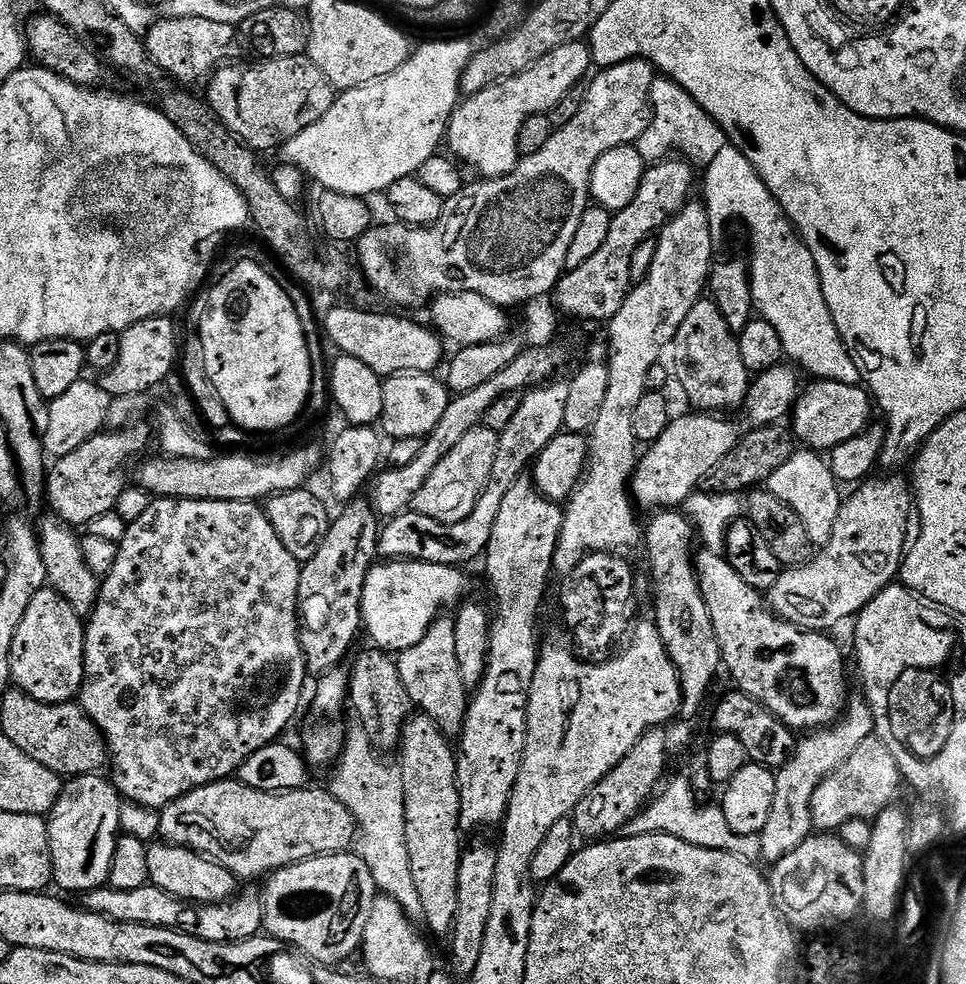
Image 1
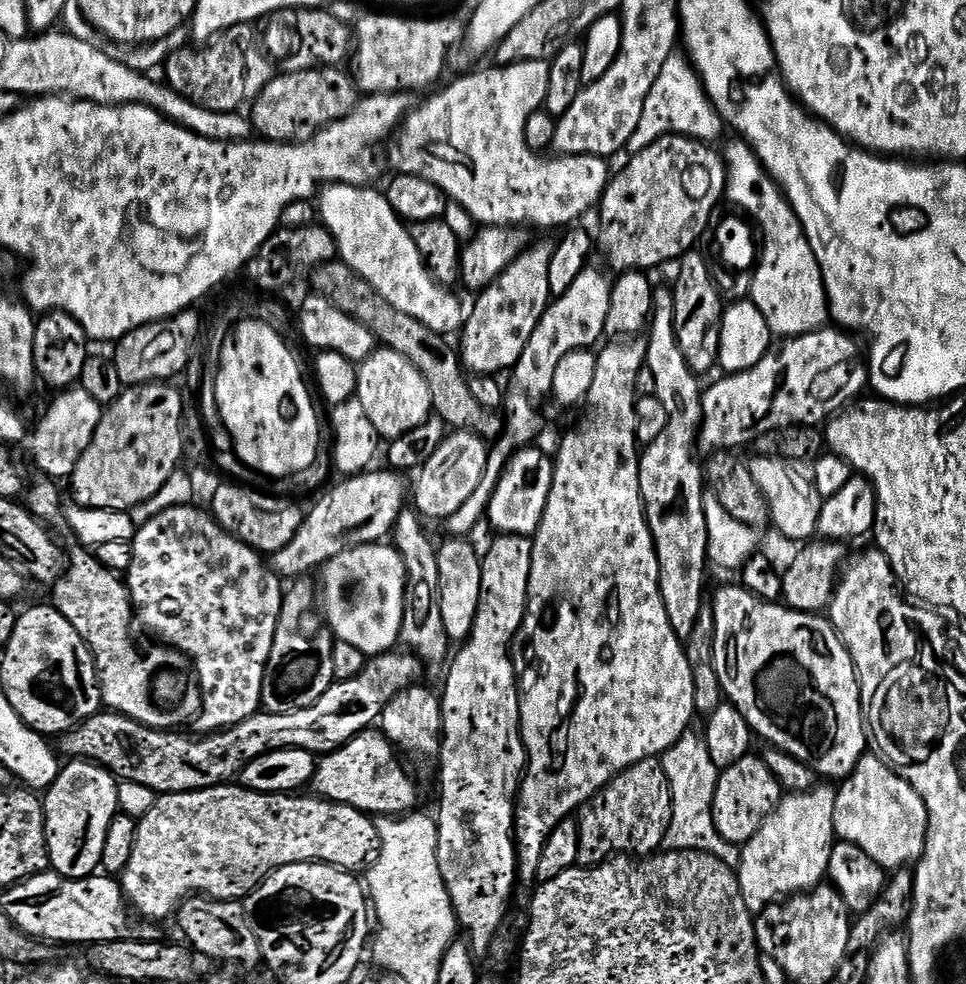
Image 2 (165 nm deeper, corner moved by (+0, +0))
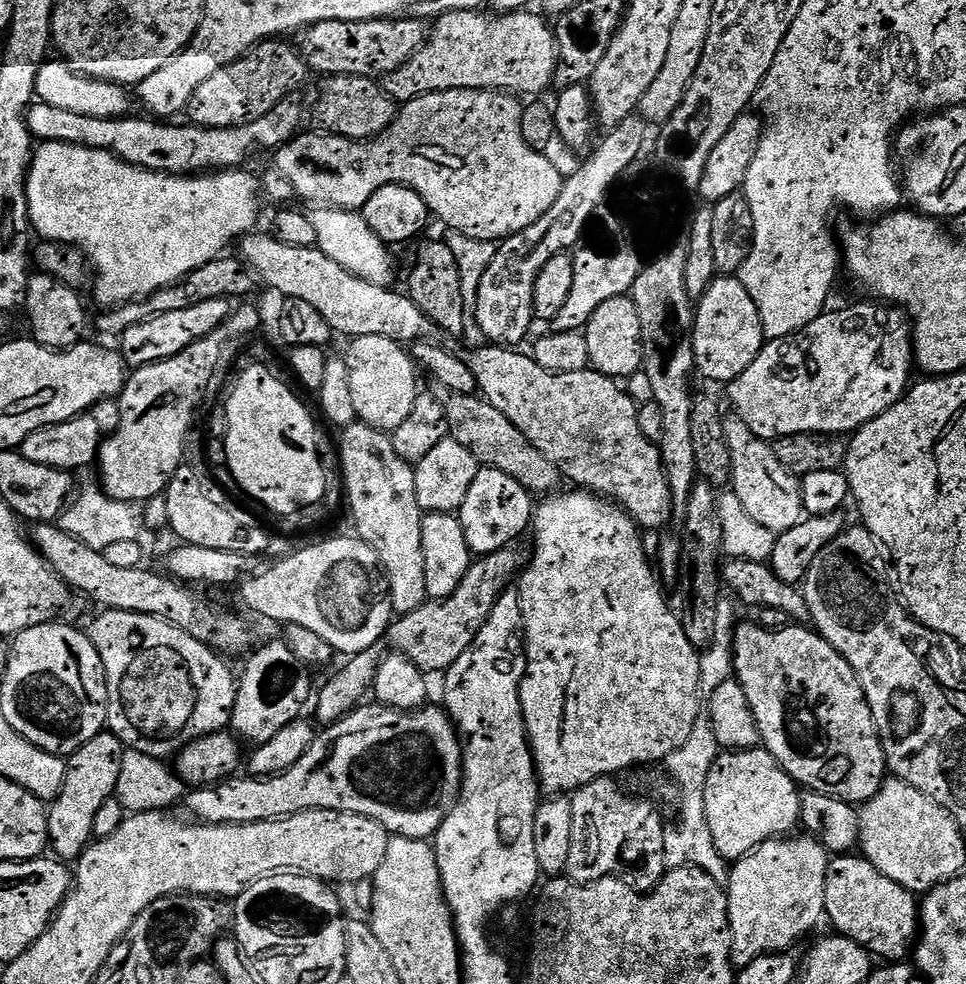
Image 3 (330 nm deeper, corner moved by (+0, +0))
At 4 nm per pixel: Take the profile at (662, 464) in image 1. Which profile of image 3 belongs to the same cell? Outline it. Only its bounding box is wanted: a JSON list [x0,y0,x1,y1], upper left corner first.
[726,302,914,442]

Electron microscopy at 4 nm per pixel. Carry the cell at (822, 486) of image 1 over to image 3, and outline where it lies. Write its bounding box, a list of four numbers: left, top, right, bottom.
[723,419,806,534]

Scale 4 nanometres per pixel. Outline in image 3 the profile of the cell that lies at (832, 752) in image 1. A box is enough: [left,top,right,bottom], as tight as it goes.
[726,834,829,966]

